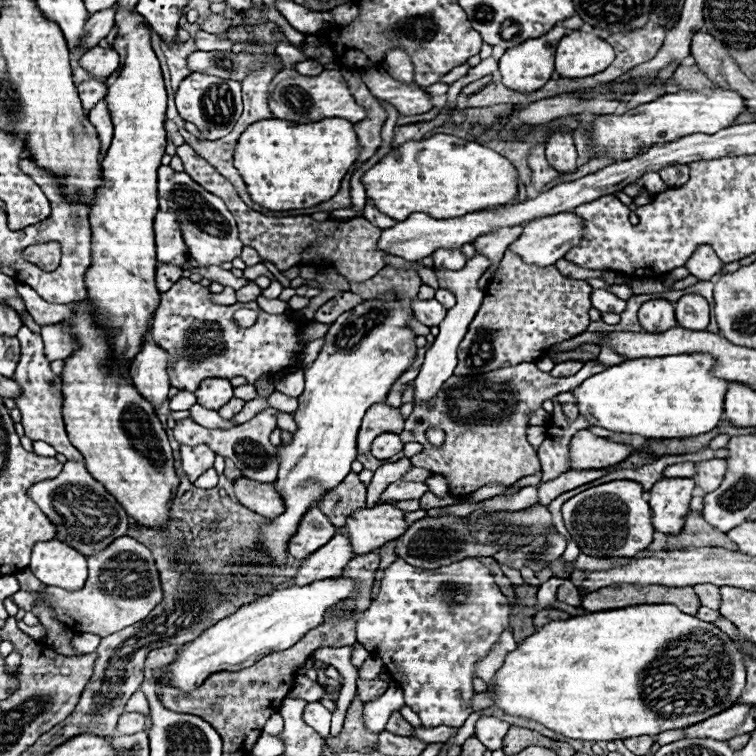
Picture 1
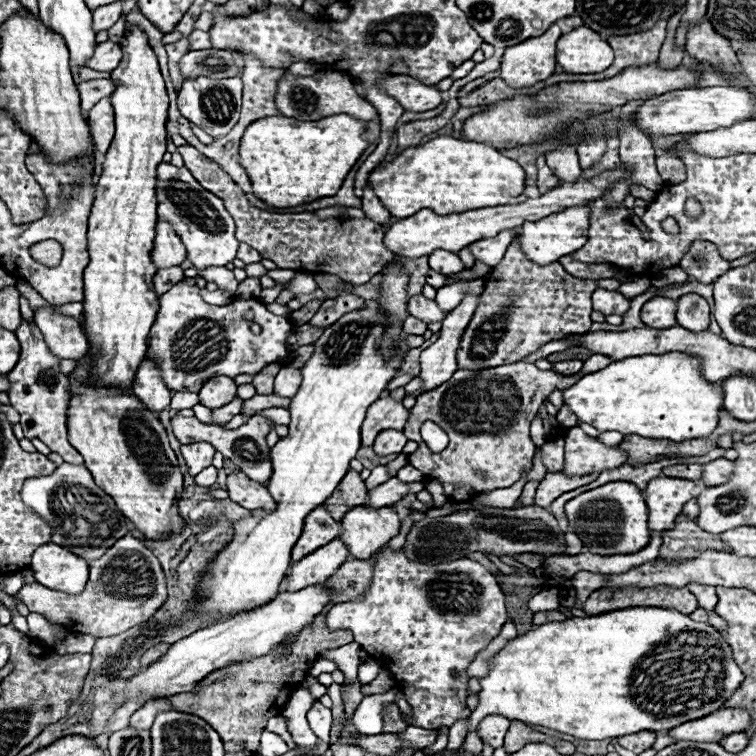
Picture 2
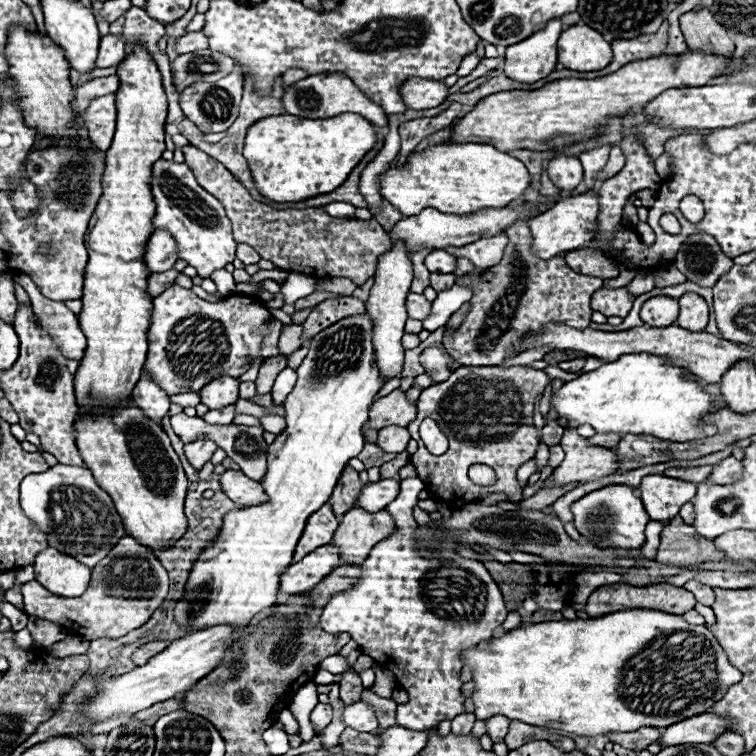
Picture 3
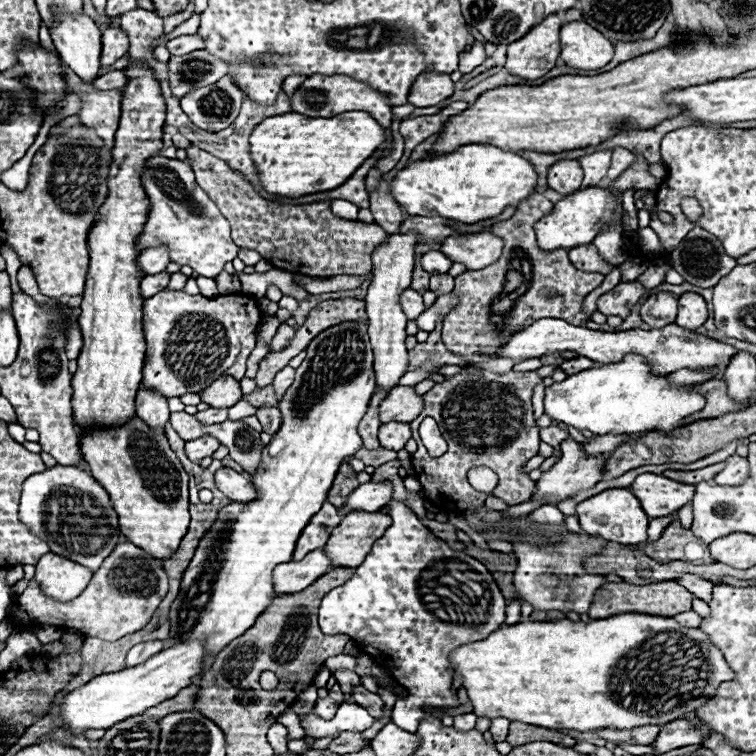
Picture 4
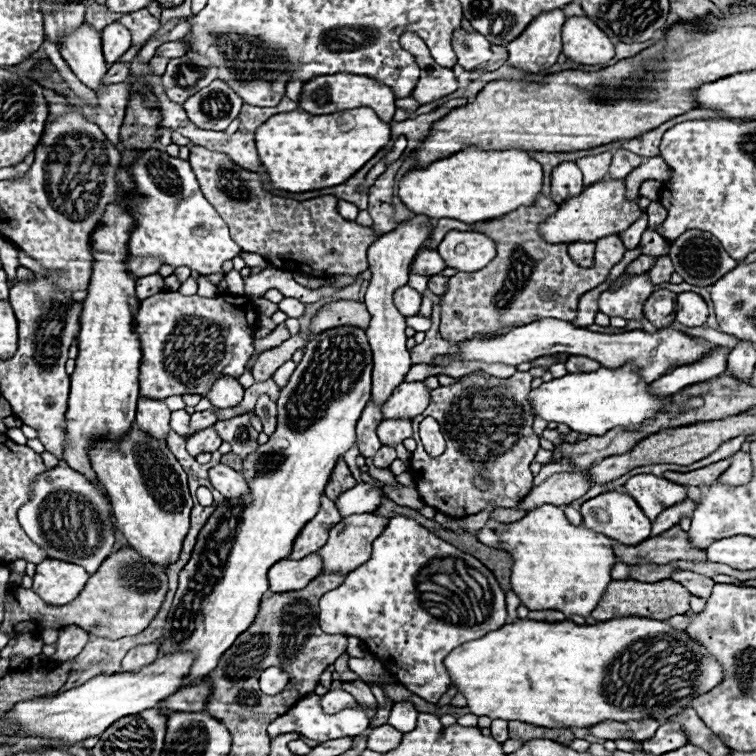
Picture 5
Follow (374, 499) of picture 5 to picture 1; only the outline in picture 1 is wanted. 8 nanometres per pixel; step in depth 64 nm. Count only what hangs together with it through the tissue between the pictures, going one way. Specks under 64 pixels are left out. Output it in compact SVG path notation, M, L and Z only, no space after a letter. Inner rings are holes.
M392 482L388 490L382 494L380 504L386 500L420 500L428 492L428 486L424 482Z

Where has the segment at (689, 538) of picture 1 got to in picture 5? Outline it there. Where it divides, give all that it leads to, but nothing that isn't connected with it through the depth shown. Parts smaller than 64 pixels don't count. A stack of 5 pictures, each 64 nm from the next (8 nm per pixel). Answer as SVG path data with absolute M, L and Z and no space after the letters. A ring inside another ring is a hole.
M678 524L656 538L640 542L640 546L620 546L618 542L612 542L612 548L614 554L626 564L634 564L638 558L646 558L656 564L668 564L672 560L706 562L704 550L694 548L688 540L688 532L684 532Z

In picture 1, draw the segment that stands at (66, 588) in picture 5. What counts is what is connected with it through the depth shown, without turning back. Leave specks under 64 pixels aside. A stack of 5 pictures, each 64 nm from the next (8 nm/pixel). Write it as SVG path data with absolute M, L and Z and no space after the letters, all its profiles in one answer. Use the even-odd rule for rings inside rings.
M56 538L34 544L28 568L46 586L60 586L66 590L80 590L88 576L86 556Z

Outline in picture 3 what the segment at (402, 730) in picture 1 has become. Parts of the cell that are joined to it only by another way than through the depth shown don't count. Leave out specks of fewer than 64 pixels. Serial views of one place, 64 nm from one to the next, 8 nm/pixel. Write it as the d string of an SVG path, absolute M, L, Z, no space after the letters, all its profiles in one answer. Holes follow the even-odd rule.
M364 690L362 692L362 700L372 702L372 706L376 708L376 716L378 716L378 722L380 722L380 728L382 730L386 730L390 726L396 726L396 706L398 704L394 700L380 698L380 696L376 696L370 690Z

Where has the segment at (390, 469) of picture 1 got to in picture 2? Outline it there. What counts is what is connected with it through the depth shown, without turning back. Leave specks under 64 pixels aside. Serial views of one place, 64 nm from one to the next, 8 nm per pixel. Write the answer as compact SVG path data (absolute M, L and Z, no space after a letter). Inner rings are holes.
M376 466L376 468L372 470L372 474L370 474L370 478L366 480L366 486L368 486L368 490L374 490L374 488L378 488L380 484L388 482L392 476L394 476L394 474L390 474L386 466Z

